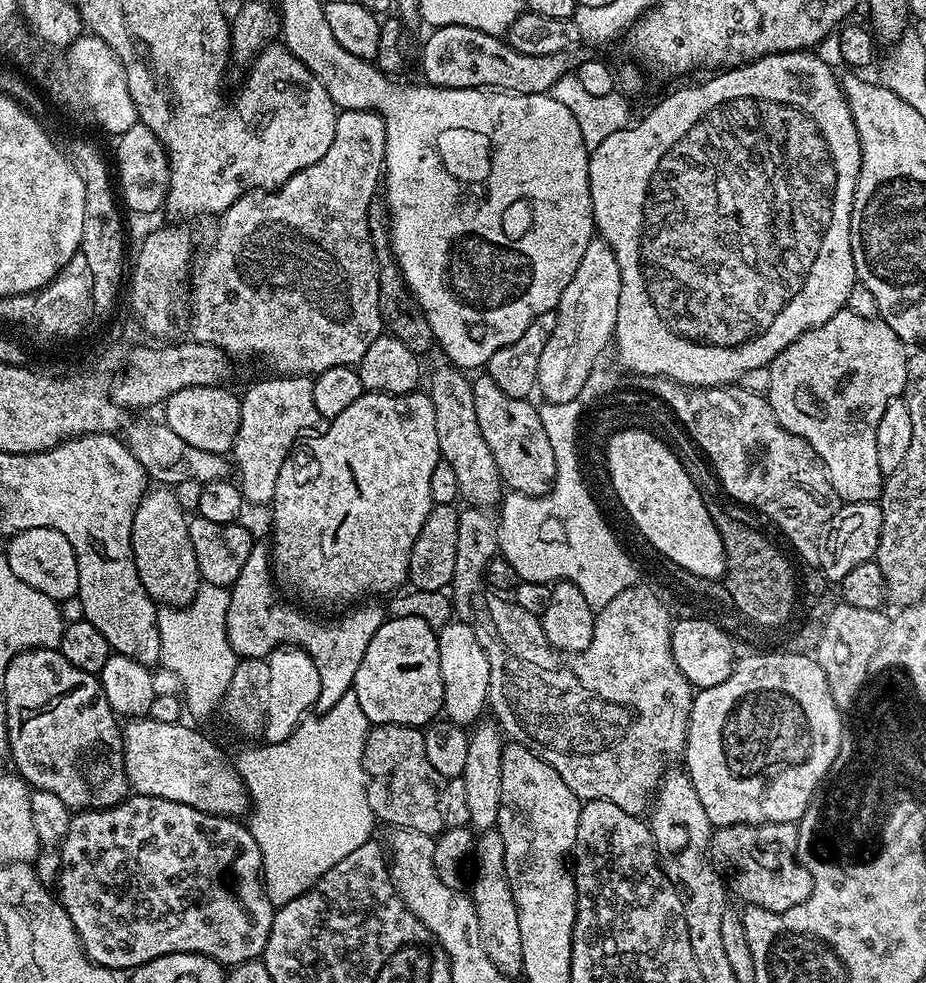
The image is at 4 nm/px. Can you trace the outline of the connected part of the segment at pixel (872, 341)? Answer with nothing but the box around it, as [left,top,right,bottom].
[766,310,909,504]

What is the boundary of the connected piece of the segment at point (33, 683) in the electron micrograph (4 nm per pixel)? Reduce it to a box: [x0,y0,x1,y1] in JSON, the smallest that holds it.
[2,648,130,810]

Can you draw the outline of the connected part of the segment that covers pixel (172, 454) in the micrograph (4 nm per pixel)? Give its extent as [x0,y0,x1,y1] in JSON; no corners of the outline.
[126,420,230,486]

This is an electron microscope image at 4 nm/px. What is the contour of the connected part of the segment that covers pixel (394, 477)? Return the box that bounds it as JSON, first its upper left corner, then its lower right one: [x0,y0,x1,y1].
[270,391,440,606]

